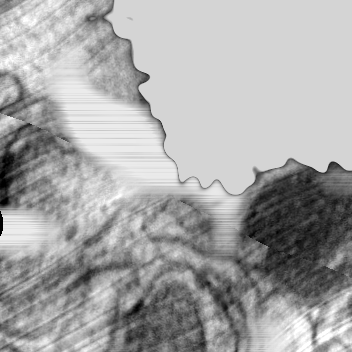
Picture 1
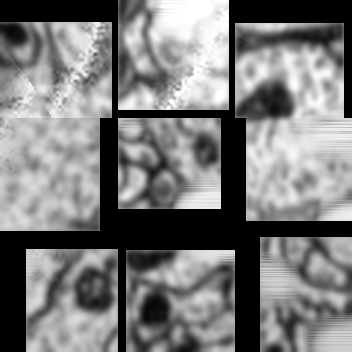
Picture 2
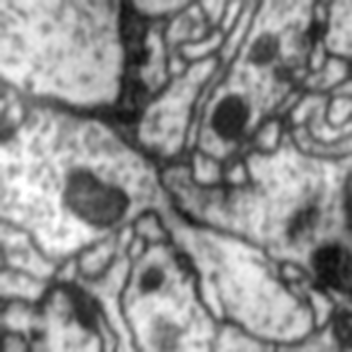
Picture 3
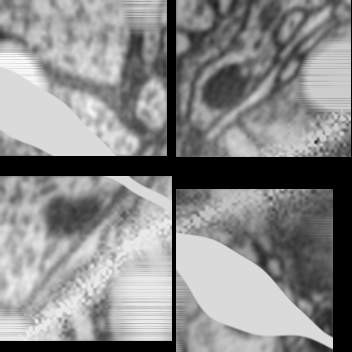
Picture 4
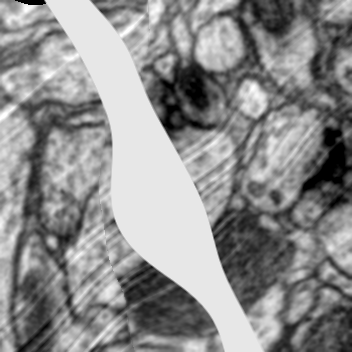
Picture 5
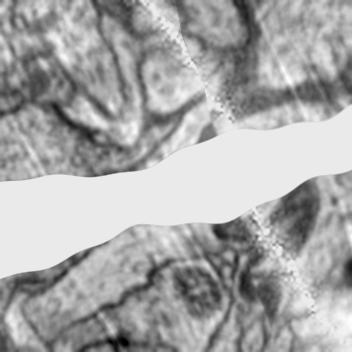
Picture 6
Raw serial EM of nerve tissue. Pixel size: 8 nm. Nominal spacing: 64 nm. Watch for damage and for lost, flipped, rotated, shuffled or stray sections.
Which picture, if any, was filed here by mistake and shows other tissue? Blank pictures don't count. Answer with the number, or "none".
5

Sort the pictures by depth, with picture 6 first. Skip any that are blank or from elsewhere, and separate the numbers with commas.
6, 2, 3, 4, 1

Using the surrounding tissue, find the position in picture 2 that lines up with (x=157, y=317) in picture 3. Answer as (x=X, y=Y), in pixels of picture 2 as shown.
(x=88, y=323)

